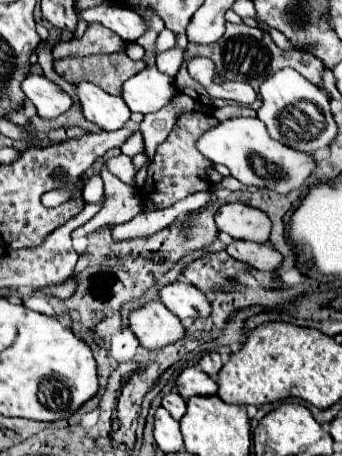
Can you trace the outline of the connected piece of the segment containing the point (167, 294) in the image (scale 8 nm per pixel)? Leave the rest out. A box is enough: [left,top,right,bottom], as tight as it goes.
[159,282,211,320]

